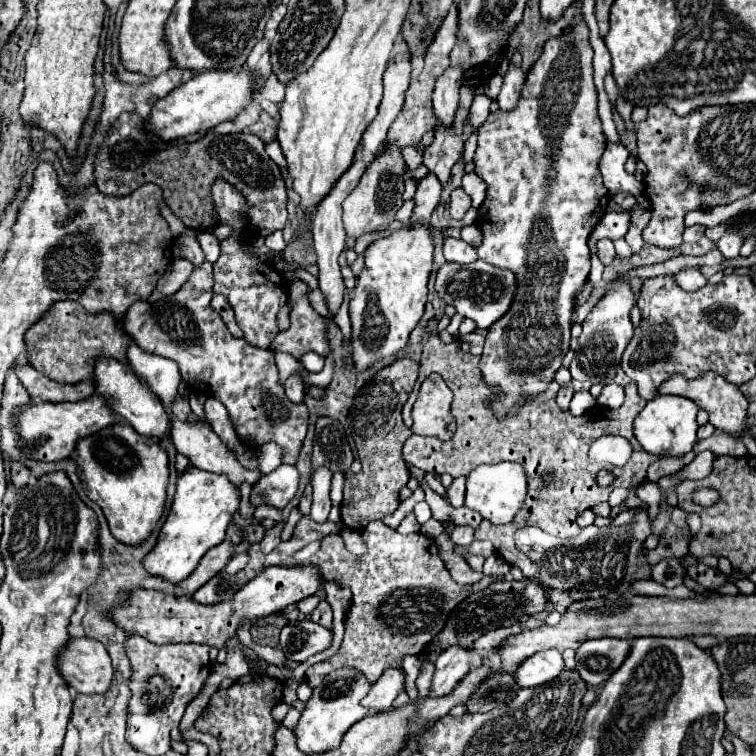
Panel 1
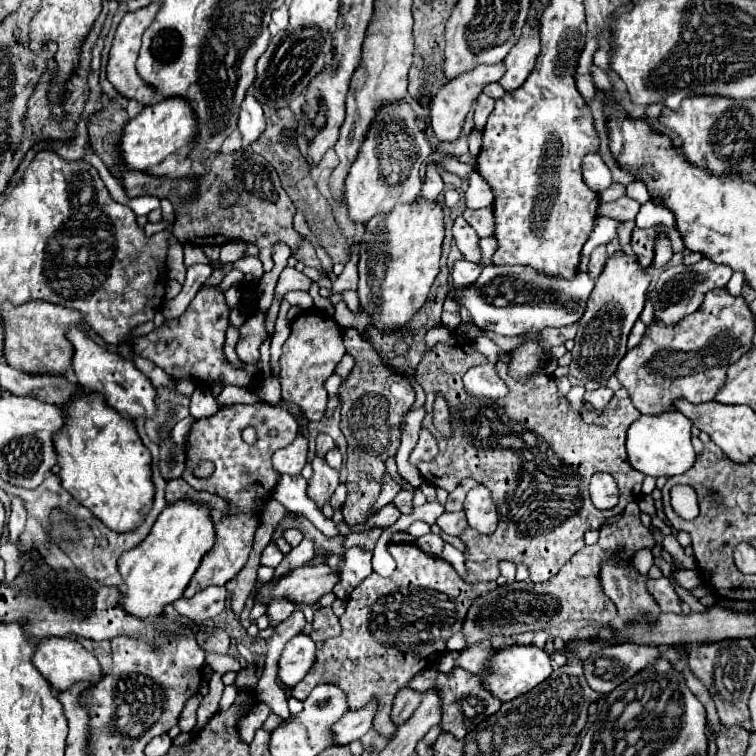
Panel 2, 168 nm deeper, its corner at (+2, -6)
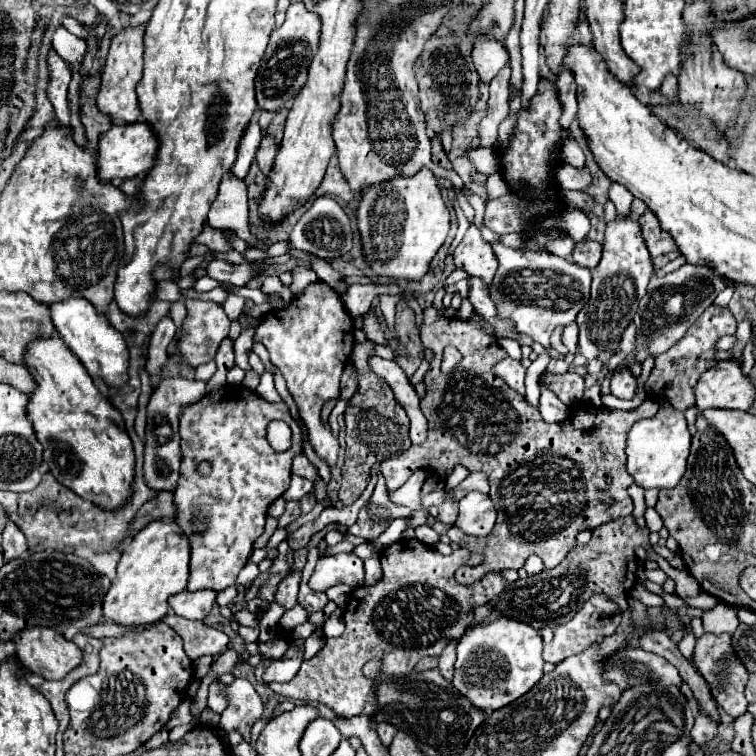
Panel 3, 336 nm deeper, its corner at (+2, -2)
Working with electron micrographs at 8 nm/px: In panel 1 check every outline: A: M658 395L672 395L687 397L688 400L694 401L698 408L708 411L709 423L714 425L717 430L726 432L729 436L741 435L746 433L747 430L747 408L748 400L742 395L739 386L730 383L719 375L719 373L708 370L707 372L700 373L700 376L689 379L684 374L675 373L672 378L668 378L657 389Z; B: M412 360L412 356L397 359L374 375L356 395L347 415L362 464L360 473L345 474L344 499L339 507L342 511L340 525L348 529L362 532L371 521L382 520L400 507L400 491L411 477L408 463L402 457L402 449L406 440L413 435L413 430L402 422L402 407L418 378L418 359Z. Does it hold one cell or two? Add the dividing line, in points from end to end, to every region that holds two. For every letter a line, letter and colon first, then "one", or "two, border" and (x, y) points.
A: one
B: one

